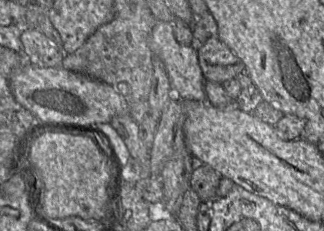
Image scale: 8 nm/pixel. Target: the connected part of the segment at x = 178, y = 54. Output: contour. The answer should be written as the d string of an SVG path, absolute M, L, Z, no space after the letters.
M156 22L149 37L149 47L162 60L174 96L180 100L206 101L205 78L199 65L198 52L191 45L183 46L177 42L173 22Z

